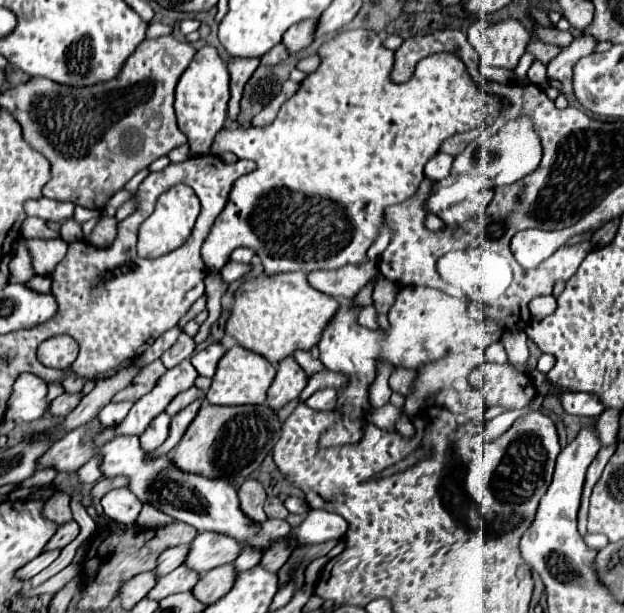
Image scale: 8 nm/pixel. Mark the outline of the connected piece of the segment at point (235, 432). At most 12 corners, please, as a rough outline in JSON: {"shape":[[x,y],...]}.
{"shape":[[204,406],[172,464],[250,476],[280,436],[272,410]]}

